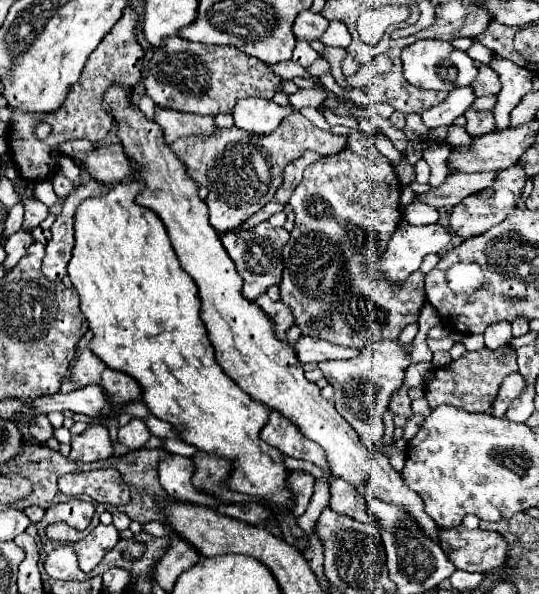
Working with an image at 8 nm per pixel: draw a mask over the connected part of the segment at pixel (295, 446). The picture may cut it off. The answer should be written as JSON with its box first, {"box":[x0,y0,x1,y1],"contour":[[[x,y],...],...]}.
{"box":[261,412,329,470],"contour":[[[271,412],[267,424],[261,430],[261,438],[285,456],[307,460],[307,462],[313,462],[313,464],[329,470],[323,448],[319,448],[319,444],[307,440],[299,432],[299,428],[291,420],[287,420],[281,412]]]}

